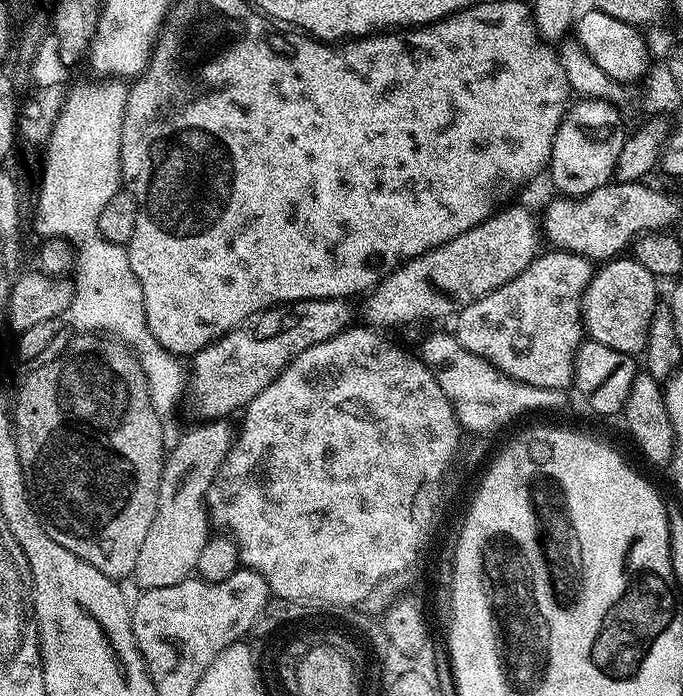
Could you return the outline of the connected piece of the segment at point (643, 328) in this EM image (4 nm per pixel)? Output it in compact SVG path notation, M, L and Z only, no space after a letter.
M613 258L595 269L588 289L584 292L584 331L589 337L610 350L629 354L643 353L650 330L650 318L658 303L657 277L646 266L631 258Z

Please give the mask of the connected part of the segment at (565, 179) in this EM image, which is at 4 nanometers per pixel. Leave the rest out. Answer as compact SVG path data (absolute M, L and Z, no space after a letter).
M580 98L567 105L564 117L560 120L558 134L552 143L552 159L550 173L552 184L557 193L568 196L585 196L590 190L596 190L613 179L618 162L618 154L622 154L626 129L620 125L620 112L608 98Z

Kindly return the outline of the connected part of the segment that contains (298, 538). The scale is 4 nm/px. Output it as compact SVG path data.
M368 326L349 327L347 330L339 332L337 336L331 336L328 340L318 342L314 346L310 346L306 350L302 350L292 358L292 361L285 366L270 382L270 386L266 386L266 390L262 390L262 394L258 394L258 398L254 398L248 403L248 407L243 409L242 417L244 421L241 422L240 428L238 424L238 431L235 433L231 447L228 450L228 456L225 457L223 464L220 466L220 473L212 479L212 485L208 488L206 497L206 513L209 521L213 525L216 524L217 529L223 530L232 540L235 541L236 550L240 554L240 562L243 567L252 569L253 572L259 574L262 579L268 584L268 591L271 595L278 599L292 599L294 596L300 597L315 597L315 600L320 602L323 606L329 606L333 601L343 601L347 604L354 604L360 606L365 603L367 596L371 590L380 584L385 572L391 572L395 568L403 568L412 558L413 549L416 546L416 532L412 526L412 521L408 518L408 503L409 497L412 496L413 489L420 484L425 477L436 476L443 468L444 461L447 460L448 454L457 455L457 450L453 447L454 444L462 444L462 429L456 423L456 412L452 409L452 404L446 398L446 394L442 394L442 386L438 386L438 382L428 373L427 368L420 363L415 355L412 356L408 352L403 352L396 344L391 344L388 340L380 340L381 333L373 330Z

